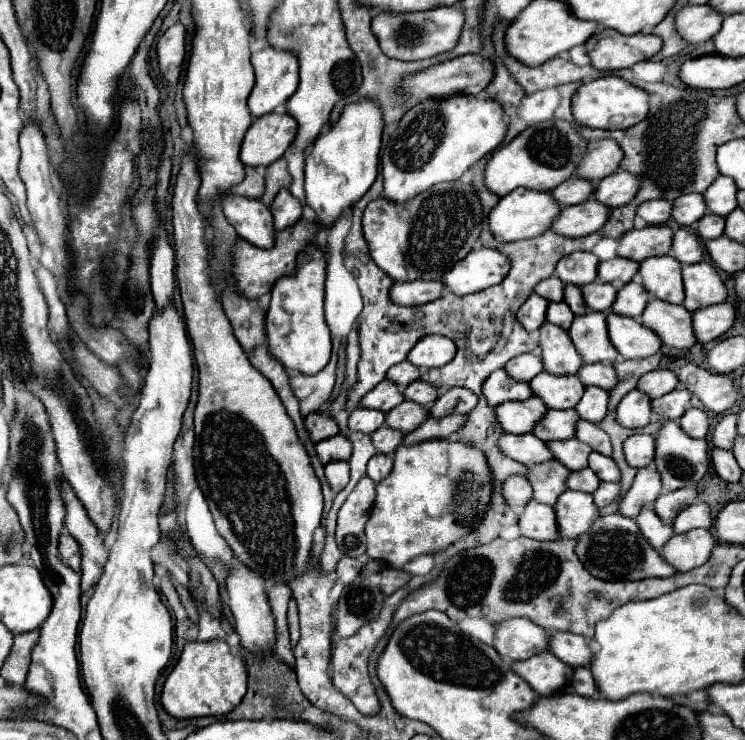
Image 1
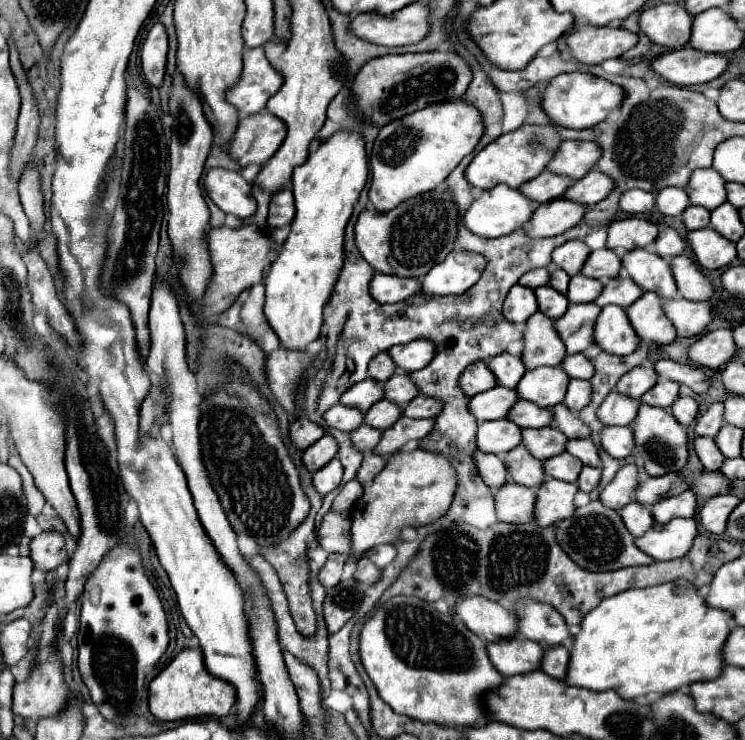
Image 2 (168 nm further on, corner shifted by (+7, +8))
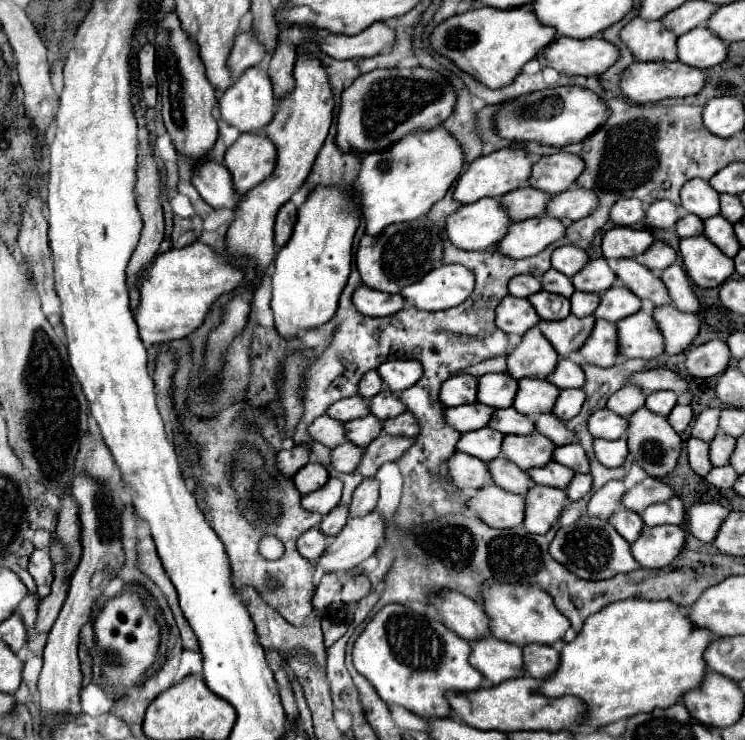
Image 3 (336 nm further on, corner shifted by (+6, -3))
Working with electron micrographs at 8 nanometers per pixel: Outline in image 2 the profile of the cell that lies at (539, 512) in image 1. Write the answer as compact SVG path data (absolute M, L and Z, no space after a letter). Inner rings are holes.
M508 481L496 491L494 501L496 501L496 515L504 523L528 523L534 519L536 491L532 487Z

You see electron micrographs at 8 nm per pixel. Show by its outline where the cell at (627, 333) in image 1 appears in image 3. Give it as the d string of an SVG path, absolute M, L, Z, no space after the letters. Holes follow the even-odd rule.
M597 320L589 340L579 350L587 362L595 366L615 366L621 352L617 340L617 326L609 320Z

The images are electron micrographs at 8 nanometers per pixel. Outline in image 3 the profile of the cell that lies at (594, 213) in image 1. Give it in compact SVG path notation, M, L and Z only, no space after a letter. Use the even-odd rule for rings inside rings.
M551 216L513 222L497 250L509 258L529 258L565 236L565 224Z

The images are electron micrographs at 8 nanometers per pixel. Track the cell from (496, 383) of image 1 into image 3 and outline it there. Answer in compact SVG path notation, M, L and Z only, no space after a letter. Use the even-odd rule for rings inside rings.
M457 374L449 378L441 386L439 398L449 408L461 404L473 404L477 400L477 378L471 374Z

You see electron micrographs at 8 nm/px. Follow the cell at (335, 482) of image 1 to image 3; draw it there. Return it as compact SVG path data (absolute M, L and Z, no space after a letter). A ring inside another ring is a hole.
M329 478L325 486L309 492L303 496L301 504L305 504L307 510L313 510L313 512L319 512L319 514L329 514L341 500L341 490L343 490L343 484L341 480L337 478Z

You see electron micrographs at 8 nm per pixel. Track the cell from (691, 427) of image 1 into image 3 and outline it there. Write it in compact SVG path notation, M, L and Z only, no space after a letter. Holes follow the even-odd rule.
M675 406L673 412L669 414L669 424L673 426L675 432L681 434L681 432L689 426L691 418L693 418L693 410L691 410L691 406Z

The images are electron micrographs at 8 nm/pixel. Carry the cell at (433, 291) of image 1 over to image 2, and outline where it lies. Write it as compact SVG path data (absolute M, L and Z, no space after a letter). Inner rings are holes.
M376 273L370 281L370 295L380 305L382 303L400 303L418 291L420 291L418 279Z

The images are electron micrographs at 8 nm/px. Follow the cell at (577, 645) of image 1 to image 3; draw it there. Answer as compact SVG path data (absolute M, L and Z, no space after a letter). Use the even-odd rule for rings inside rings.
M485 584L483 588L483 606L489 614L491 634L499 640L527 646L527 644L547 644L553 646L557 640L563 640L563 634L571 626L569 620L555 608L551 596L541 588L529 586L511 586L511 584Z

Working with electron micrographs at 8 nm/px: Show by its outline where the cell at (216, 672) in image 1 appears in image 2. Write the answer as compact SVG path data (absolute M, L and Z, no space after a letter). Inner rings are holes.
M182 649L174 661L156 677L148 687L148 705L150 713L158 721L180 721L196 717L226 717L236 701L234 687L222 679L212 677L202 659L200 649Z

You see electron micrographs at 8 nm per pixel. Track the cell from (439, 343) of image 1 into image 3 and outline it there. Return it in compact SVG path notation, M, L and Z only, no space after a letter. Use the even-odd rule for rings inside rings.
M387 360L377 368L377 372L389 390L403 392L405 388L411 388L419 382L423 376L423 366L419 360Z

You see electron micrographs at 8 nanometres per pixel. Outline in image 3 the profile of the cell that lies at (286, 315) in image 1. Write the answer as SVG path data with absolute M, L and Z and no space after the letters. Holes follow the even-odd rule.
M315 186L299 208L295 232L275 256L271 310L281 338L289 340L305 330L329 322L351 268L351 244L359 226L357 198L341 186Z

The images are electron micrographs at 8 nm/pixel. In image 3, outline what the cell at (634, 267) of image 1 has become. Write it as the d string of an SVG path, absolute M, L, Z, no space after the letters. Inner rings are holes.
M595 258L595 260L589 260L585 264L585 268L579 270L571 278L571 282L573 282L575 290L583 290L583 292L605 292L607 288L613 286L615 278L617 276L609 268L607 260L605 258Z

